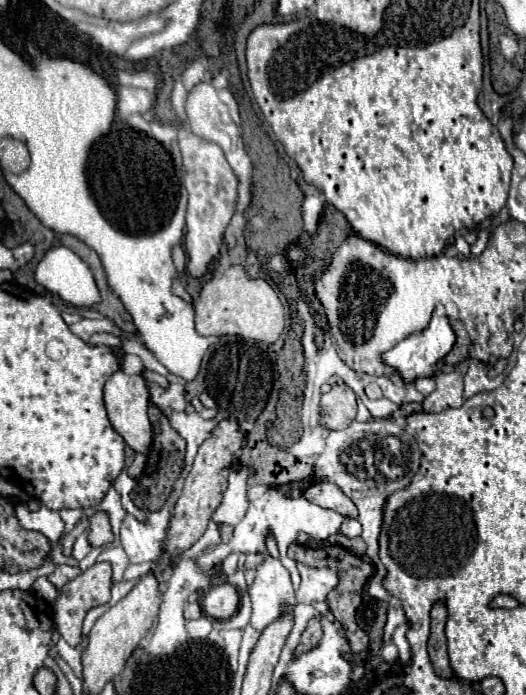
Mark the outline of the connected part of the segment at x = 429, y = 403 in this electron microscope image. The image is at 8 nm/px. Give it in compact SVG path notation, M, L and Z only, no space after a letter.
M459 363L452 373L443 373L438 377L438 387L434 393L430 393L422 405L426 413L440 413L448 407L460 407L464 403L463 398L463 377L468 367Z

